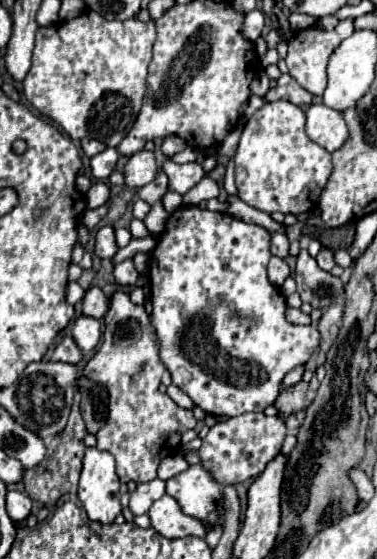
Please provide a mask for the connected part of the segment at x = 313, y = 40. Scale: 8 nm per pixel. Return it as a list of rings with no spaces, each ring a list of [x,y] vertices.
[[[339,22],[331,32],[323,30],[323,28],[307,28],[307,30],[301,30],[301,32],[295,32],[291,36],[291,40],[287,42],[289,44],[289,54],[285,58],[287,62],[287,68],[289,68],[289,74],[305,88],[309,90],[311,94],[315,96],[321,96],[325,86],[327,86],[327,60],[329,60],[329,54],[339,46],[339,42],[343,38],[347,38],[349,34],[353,34],[353,22]]]

